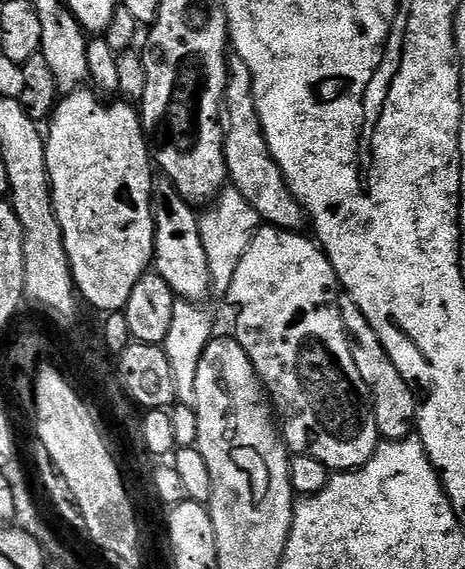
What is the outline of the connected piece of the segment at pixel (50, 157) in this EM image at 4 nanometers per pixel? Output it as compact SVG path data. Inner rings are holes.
M86 86L77 88L75 92L65 93L54 105L53 113L48 120L50 129L45 129L44 132L44 143L46 145L46 173L50 179L50 197L54 203L54 213L58 219L58 225L62 231L63 248L66 251L66 258L70 263L70 273L74 275L74 287L77 295L85 303L87 300L92 307L99 308L100 313L107 314L110 312L121 312L125 309L128 302L128 294L132 294L132 286L136 286L136 282L146 275L154 259L154 215L150 209L150 193L152 191L150 168L152 172L152 157L150 149L146 147L146 138L142 134L142 122L139 113L135 109L133 112L130 109L133 107L129 103L117 102L118 104L106 105L101 104L97 98L99 99Z

